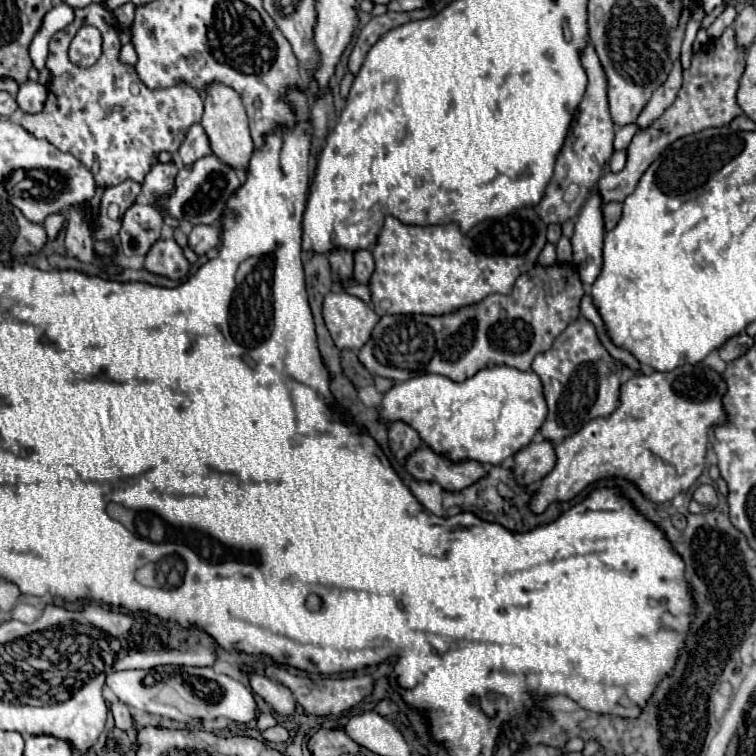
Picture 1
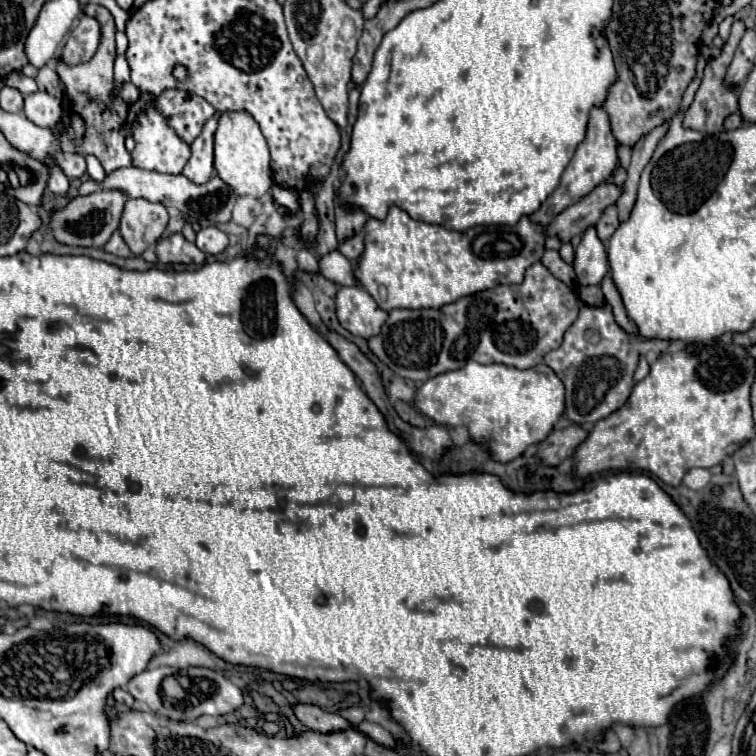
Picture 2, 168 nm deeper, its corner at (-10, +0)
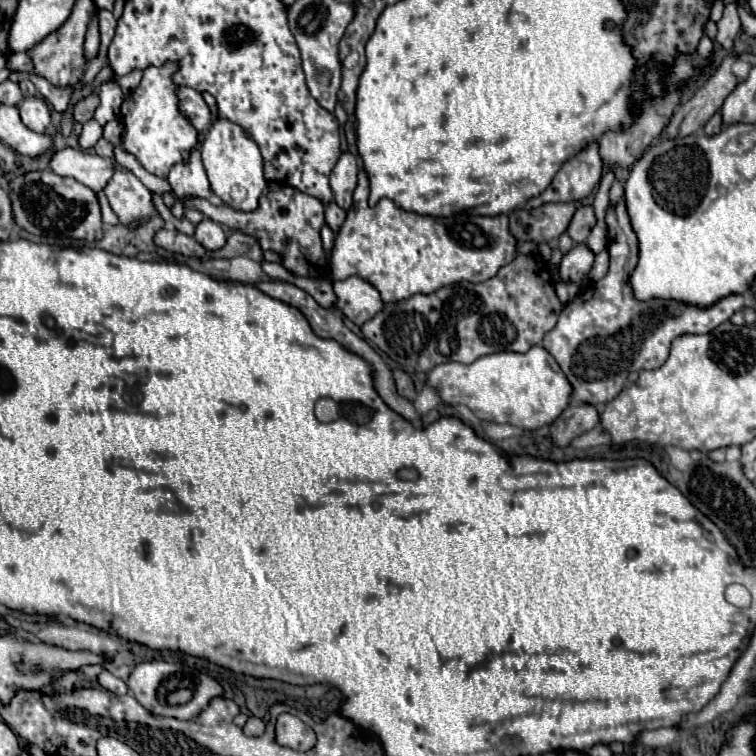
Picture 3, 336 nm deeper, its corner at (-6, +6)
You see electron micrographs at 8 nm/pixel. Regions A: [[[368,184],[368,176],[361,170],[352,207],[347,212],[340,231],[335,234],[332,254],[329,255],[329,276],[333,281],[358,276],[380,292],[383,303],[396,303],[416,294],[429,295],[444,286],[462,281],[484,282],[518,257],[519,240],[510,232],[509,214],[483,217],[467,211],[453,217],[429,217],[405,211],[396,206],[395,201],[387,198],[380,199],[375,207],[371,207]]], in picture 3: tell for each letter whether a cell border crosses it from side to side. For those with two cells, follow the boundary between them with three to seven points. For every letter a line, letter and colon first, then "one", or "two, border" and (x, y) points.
A: one

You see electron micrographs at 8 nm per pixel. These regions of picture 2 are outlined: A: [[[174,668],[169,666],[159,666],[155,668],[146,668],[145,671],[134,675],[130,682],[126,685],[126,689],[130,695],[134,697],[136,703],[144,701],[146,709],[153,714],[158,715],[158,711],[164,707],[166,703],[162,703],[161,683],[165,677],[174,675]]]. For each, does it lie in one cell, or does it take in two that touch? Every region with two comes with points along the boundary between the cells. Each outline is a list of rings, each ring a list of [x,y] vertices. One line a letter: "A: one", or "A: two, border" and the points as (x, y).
A: one

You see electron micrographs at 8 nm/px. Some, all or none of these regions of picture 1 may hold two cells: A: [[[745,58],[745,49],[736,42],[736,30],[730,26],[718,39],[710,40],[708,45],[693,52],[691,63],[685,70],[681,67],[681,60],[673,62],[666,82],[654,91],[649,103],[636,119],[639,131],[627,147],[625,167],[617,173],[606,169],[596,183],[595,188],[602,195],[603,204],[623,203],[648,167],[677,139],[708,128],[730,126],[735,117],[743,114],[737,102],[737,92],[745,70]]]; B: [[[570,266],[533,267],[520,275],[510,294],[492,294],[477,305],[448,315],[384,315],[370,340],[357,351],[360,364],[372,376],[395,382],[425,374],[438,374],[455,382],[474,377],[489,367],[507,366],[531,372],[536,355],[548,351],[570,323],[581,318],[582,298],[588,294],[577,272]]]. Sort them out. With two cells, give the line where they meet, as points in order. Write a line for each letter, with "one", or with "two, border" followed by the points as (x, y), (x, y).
A: two, border (683, 70), (681, 84), (673, 100), (650, 124), (639, 129)
B: one

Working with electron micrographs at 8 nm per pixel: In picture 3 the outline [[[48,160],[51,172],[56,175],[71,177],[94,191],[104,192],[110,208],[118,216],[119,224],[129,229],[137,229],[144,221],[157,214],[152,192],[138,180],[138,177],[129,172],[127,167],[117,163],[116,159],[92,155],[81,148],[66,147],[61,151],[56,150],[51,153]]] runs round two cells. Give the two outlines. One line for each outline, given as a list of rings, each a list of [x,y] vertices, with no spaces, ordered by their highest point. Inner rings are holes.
[[[66,147],[61,151],[56,150],[48,160],[51,172],[76,179],[97,192],[103,192],[116,170],[129,173],[127,167],[117,163],[116,159],[92,155],[81,148]]]
[[[116,170],[103,192],[119,224],[129,229],[137,229],[157,214],[152,192],[132,172]]]

